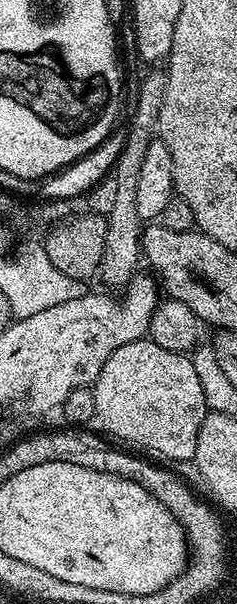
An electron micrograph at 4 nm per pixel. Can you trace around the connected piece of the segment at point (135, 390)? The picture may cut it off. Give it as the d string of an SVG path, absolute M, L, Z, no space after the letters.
M148 339L123 343L123 347L115 350L111 359L103 363L103 371L99 371L91 388L95 399L96 424L101 424L100 428L110 438L118 437L113 439L134 450L144 451L154 458L164 459L166 462L193 461L199 427L205 418L207 406L203 387L199 383L199 375L195 375L192 356L166 351L164 347L159 347L159 343Z

